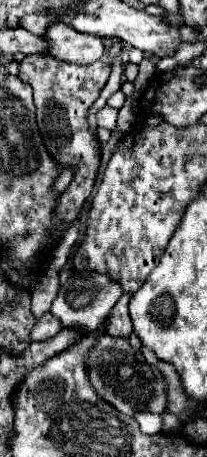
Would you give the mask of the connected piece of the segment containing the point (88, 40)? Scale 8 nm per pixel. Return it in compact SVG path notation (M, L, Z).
M62 20L50 22L46 26L48 54L70 64L90 64L104 56L104 40L90 34L80 34L70 26L64 26Z

